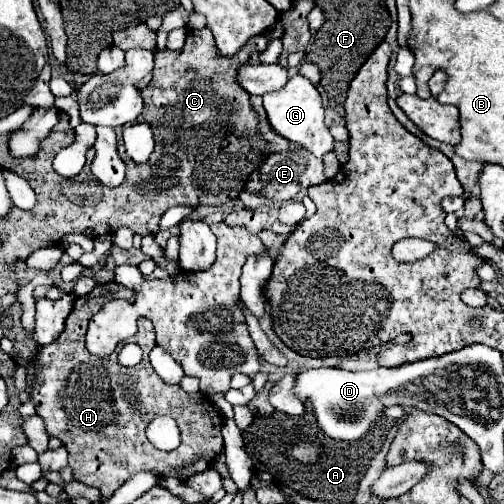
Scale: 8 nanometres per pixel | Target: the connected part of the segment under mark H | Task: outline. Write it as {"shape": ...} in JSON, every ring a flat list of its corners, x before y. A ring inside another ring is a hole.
{"shape":[[108,283,108,285,96,285,92,289,92,293,88,293,86,297,78,297,74,301,74,309,70,313,70,317,66,319,66,327,60,333,60,337,50,343,40,347,40,357,38,357,38,365,36,365,36,381,34,381,34,391,32,391,32,399,36,403,36,411,38,415,44,419,46,423,46,431,52,437,58,437,62,441,62,445,68,449,70,453,70,467,74,471,74,481,80,481,84,485,96,487,102,493,102,501,106,501,108,497,112,497,112,493,124,483,128,481,134,473,140,471,152,471,158,477,176,477,176,479,188,479,192,473,198,471,198,461,206,455,206,453,216,453,222,449,224,441,222,441,222,415,210,407,210,399,202,393,186,393,180,385,170,385,164,383,156,371,152,369,150,361,148,361,148,353,150,349,156,345,154,339,154,327,146,317,138,319,138,333,134,337,134,343,138,343,144,349,144,357,136,367,122,367,116,357,118,353,112,353,104,359,92,357,84,345,84,333,86,333,86,325,90,321,90,317,96,313,96,307,106,305,112,299,124,299,128,303,134,301,132,291,124,289,118,283],[158,415,168,415,172,419,176,419,178,427,180,427,180,435,182,435,182,443,178,449,174,451,160,451,156,449,148,439,146,439,146,427,148,423,158,417]]}

